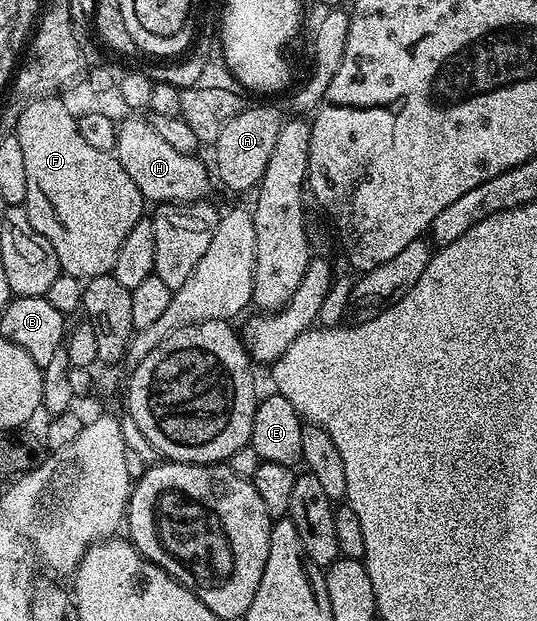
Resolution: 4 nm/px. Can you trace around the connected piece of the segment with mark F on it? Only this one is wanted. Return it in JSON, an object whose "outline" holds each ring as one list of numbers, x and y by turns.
{"outline":[[61,96,36,99,24,107,18,120,16,136,24,150,24,172,28,179,24,208,34,232,44,235,44,239,52,243,52,251,56,251,62,272,89,279,113,270,120,243,124,243,124,239,128,239,128,231,143,220,144,198,140,187,132,183,128,171,124,171,113,152,105,153,100,151,100,147,92,147,85,142,84,135,80,135,78,130,78,117,70,114,69,107,62,101,65,100]]}

